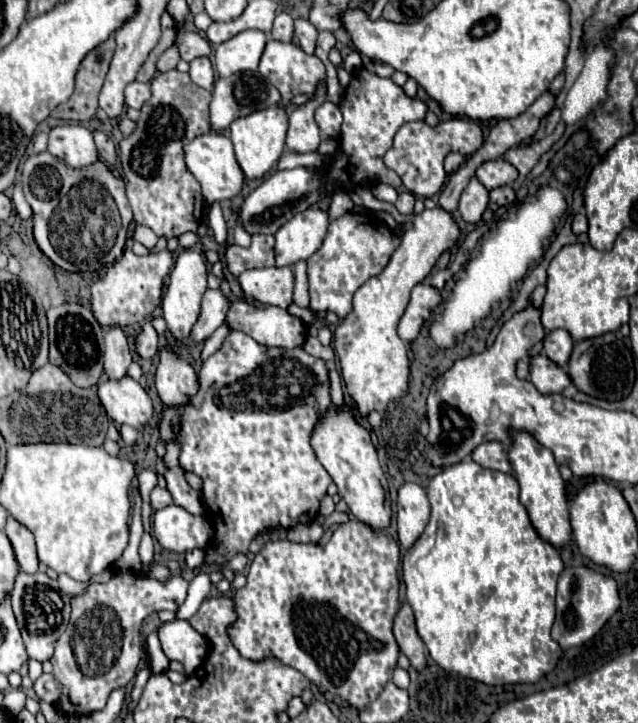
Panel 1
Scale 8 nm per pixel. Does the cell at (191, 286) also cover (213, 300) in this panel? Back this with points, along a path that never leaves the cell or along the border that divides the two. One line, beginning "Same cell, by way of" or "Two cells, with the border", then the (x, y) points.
Two cells, with the border (188, 341), (192, 327), (196, 324), (200, 314), (202, 299), (209, 289)

